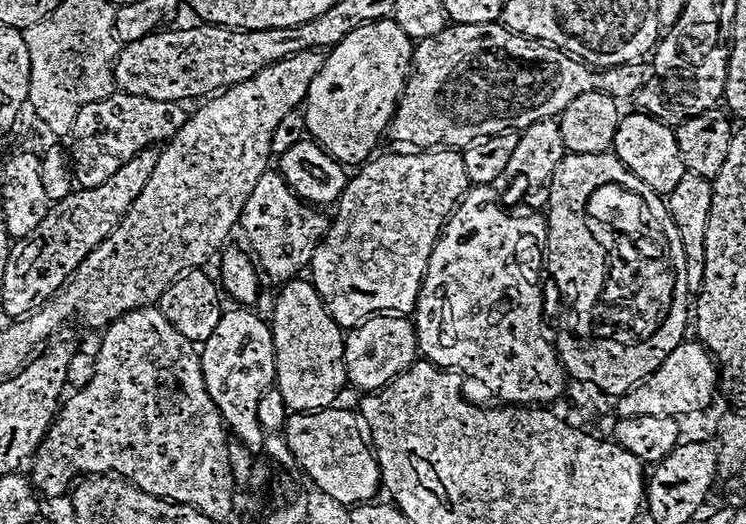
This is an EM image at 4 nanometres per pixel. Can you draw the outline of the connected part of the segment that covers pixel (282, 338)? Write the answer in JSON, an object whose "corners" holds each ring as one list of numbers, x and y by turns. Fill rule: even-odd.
{"corners":[[293,278,283,285,272,308,272,337,276,346,276,383,285,409,317,412,337,403,336,395,346,388,344,337,339,324,328,313,324,299,308,278]]}

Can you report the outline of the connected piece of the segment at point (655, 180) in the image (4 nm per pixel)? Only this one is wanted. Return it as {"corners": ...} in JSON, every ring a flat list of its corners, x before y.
{"corners":[[632,110,629,116,628,113,621,115,612,139,611,151,634,175,642,178,650,190,661,194,672,192,686,171,673,125,664,124,639,110]]}

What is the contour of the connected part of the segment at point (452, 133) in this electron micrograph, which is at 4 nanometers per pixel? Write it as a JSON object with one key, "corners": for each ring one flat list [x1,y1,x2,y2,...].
{"corners":[[493,22,490,24,457,24,449,23,447,28,438,30,438,34,430,34,430,38,422,38,414,44,414,67,409,71,407,80,404,81,404,93,400,96,400,101,396,103,396,111,392,114,390,125,390,136,397,140,397,145,408,150,431,150,433,148,454,148,463,150,475,140,480,140,484,136,493,136,499,132,510,132,516,130,516,120,514,118,524,118,522,114,528,110,540,110,544,106,548,94,552,92,550,86,556,84,558,72,552,72,552,60,560,60,558,48,552,44,545,44,543,40,533,40,531,36,523,36,521,32,514,32,511,28,505,28,503,23]]}

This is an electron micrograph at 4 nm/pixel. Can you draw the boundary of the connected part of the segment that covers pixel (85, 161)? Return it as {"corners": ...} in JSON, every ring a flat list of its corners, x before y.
{"corners":[[116,90,112,95,90,102,78,110,70,133,71,165,75,183,93,188,106,182,137,152,163,145,176,136,188,121,190,112,181,101,146,98]]}

